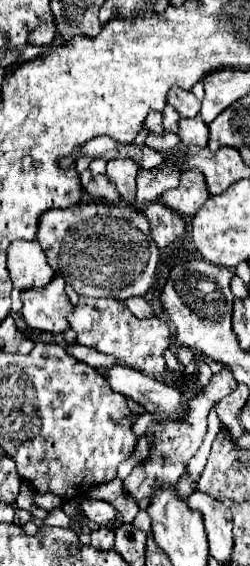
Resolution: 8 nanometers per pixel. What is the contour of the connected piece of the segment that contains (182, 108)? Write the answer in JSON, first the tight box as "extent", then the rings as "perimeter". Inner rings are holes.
{"extent":[168,87,200,117],"perimeter":[[[172,87],[168,91],[168,105],[172,105],[180,117],[192,117],[200,111],[200,101],[190,91],[184,91],[180,87]]]}

